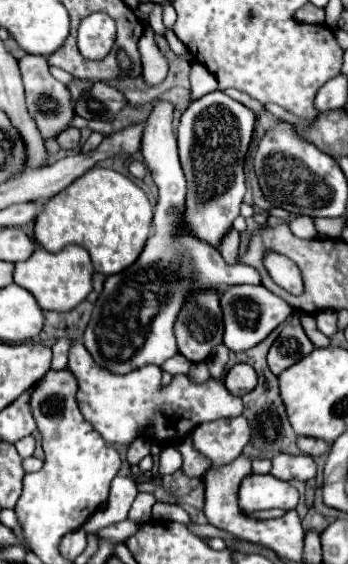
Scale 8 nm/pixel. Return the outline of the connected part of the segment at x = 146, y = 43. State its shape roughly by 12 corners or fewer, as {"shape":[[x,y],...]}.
{"shape":[[144,29],[138,47],[146,83],[158,85],[168,65],[154,43]]}

